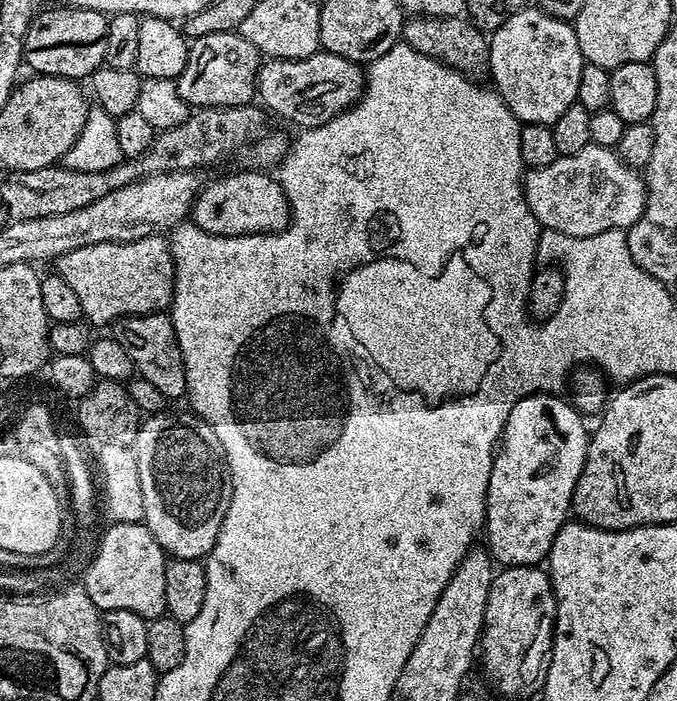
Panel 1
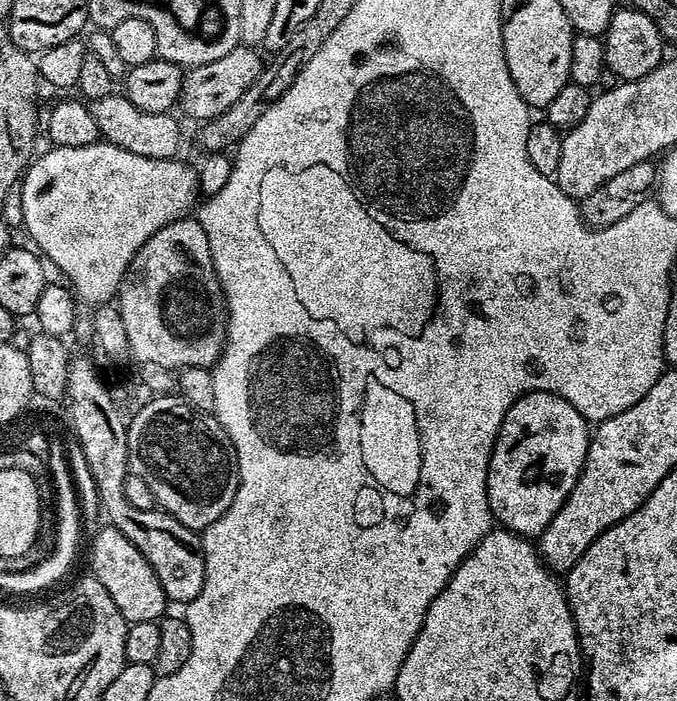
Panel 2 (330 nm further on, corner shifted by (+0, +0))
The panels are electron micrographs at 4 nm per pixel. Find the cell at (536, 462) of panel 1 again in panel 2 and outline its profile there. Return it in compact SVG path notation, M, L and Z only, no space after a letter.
M527 392L506 414L488 460L488 505L501 529L538 538L566 502L586 462L590 424L553 392Z

